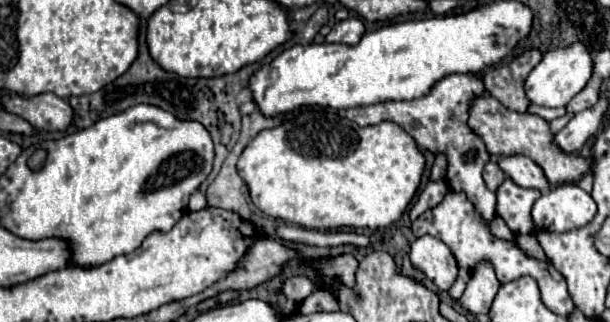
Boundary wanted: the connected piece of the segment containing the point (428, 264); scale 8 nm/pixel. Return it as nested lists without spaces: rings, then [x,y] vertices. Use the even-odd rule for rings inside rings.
[[[431,235],[417,237],[409,255],[413,267],[423,271],[423,275],[431,279],[441,291],[447,291],[453,285],[457,277],[457,261],[443,241]]]

